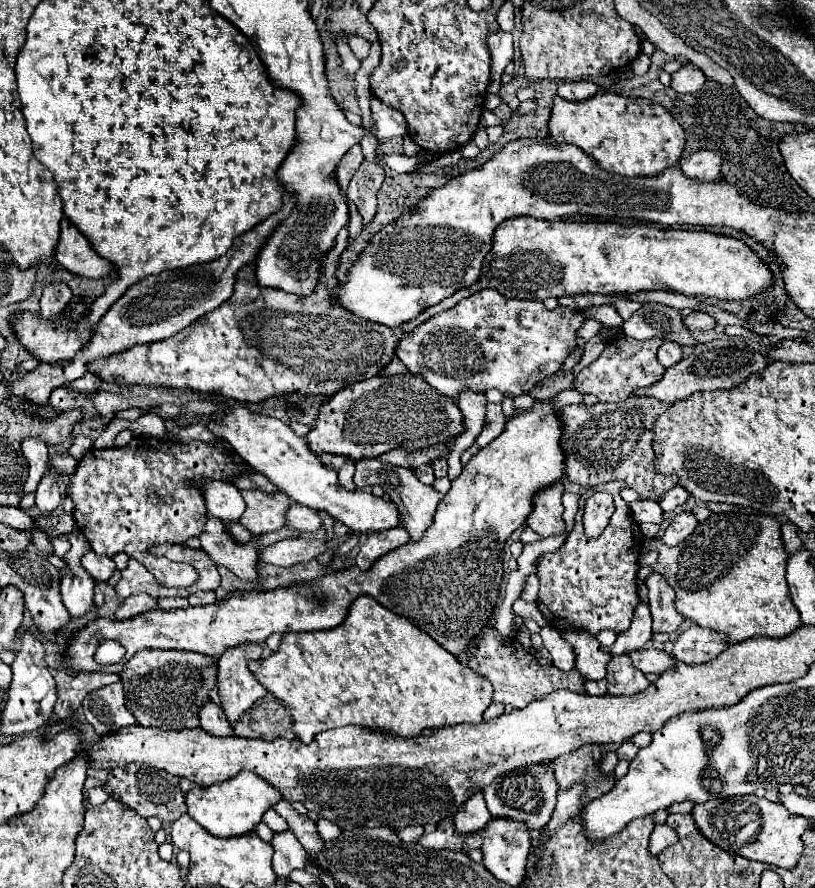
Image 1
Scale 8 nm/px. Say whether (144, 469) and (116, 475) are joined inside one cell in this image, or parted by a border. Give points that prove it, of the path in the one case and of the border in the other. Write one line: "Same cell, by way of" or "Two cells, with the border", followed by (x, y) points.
Same cell, by way of (135, 462)

